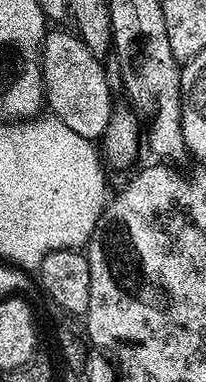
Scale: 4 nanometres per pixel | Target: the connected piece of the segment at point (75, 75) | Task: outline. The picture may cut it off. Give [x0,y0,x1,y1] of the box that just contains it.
[43,30,113,141]

